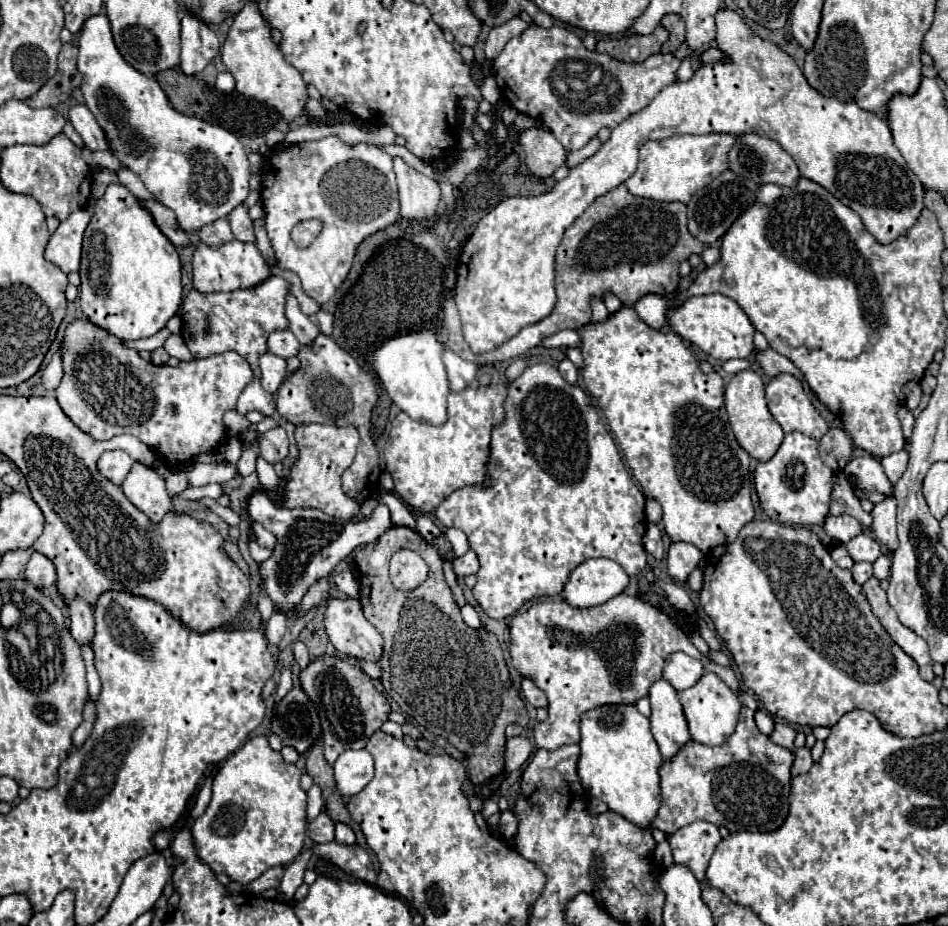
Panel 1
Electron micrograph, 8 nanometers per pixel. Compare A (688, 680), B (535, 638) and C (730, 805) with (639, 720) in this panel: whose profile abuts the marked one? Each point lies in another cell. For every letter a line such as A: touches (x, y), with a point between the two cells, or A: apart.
A: apart
B: touches (594, 708)
C: touches (660, 793)

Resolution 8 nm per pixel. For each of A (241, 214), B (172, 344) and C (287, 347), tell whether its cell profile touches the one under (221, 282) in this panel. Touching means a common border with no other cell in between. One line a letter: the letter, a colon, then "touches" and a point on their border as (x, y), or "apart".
A: touches (243, 240)
B: apart
C: apart

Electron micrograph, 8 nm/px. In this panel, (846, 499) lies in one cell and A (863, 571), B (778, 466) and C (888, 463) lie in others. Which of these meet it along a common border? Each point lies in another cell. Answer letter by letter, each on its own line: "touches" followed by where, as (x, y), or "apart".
A: apart
B: touches (831, 493)
C: apart

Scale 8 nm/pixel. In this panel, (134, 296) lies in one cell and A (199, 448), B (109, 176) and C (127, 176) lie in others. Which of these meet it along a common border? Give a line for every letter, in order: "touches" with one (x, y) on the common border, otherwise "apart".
A: touches (103, 329)
B: touches (106, 188)
C: touches (128, 190)

